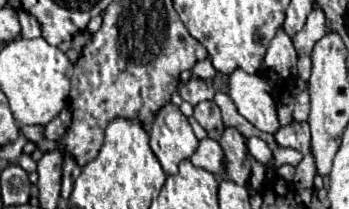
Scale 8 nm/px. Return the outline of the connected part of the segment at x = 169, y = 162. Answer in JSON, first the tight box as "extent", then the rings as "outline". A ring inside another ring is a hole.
{"extent":[150,104,198,176],"outline":[[[166,104],[156,114],[156,120],[150,128],[150,148],[158,158],[162,170],[170,176],[176,174],[178,164],[192,156],[198,146],[198,138],[194,136],[186,116],[178,110],[176,104]],[[170,120],[180,120],[178,128],[170,124]]]}

